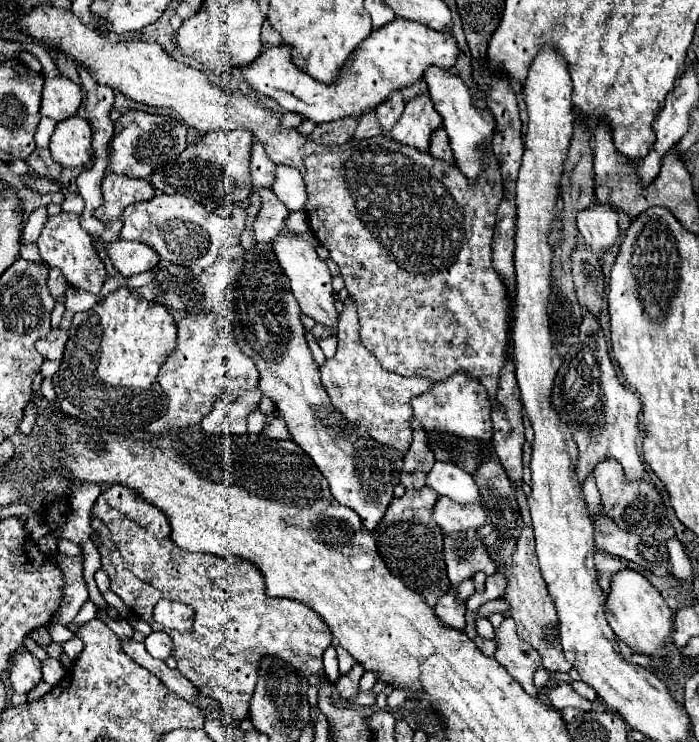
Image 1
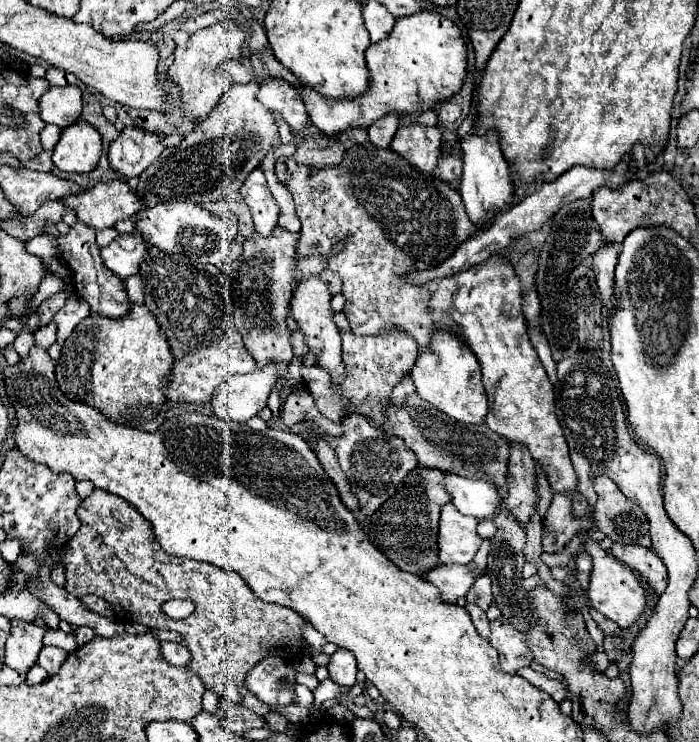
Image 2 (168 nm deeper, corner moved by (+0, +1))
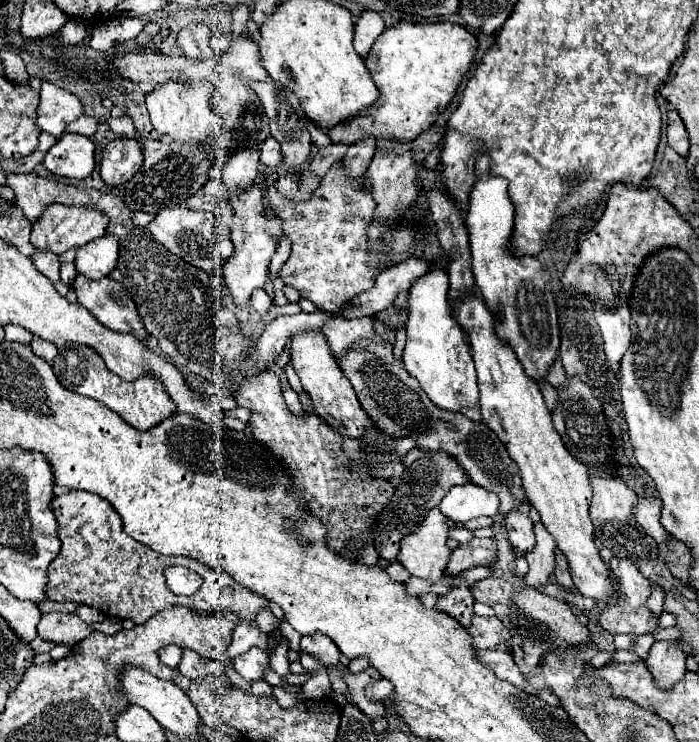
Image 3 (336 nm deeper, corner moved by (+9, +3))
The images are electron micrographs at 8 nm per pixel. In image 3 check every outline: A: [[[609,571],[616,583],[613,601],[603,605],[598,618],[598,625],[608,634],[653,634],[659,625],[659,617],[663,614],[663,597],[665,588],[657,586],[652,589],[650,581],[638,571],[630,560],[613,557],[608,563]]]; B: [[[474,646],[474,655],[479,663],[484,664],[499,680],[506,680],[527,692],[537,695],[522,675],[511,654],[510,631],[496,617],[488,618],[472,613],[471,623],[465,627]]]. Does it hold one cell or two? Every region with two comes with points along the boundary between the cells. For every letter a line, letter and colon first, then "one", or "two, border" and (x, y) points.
A: two, border (653, 589), (647, 598), (646, 605), (658, 617)
B: two, border (475, 649), (503, 648), (510, 651)

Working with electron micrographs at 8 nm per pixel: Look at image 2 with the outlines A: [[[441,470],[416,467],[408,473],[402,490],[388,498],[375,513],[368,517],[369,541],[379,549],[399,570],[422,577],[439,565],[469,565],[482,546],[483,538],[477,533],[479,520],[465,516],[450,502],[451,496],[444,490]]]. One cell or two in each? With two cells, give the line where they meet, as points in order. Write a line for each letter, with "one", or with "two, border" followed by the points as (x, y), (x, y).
A: two, border (449, 500), (439, 511), (437, 556), (440, 564)

